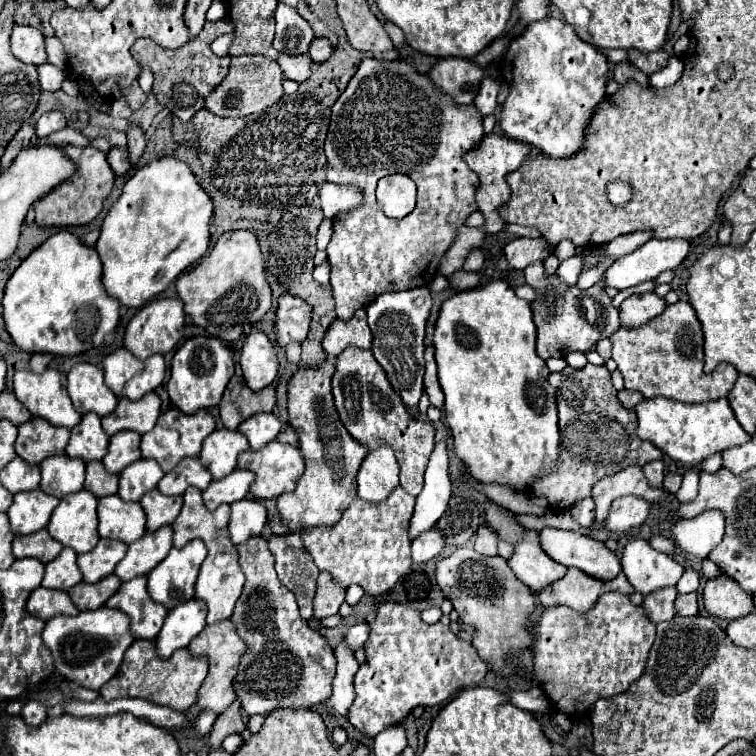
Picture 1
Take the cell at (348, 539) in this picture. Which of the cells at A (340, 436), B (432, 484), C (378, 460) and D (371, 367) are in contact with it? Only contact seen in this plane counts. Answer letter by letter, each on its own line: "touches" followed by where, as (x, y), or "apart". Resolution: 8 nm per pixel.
A: touches (334, 522)
B: touches (410, 518)
C: touches (378, 501)
D: touches (407, 491)

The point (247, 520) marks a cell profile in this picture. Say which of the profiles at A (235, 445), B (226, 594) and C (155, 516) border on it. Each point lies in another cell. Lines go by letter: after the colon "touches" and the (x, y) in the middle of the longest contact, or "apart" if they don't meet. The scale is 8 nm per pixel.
A: apart
B: touches (227, 527)
C: apart

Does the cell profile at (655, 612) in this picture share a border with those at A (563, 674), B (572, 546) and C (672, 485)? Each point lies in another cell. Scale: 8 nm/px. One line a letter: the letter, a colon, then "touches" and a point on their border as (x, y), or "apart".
A: touches (648, 614)
B: apart
C: apart

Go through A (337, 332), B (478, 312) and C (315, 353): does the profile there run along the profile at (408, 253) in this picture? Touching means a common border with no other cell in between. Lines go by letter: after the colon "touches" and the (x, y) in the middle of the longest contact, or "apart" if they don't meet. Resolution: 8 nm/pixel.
A: touches (352, 316)
B: apart
C: touches (333, 299)

